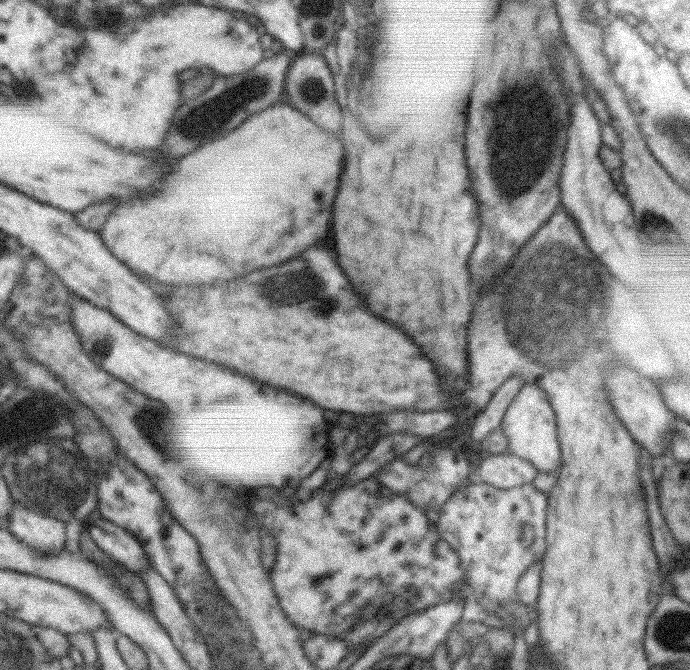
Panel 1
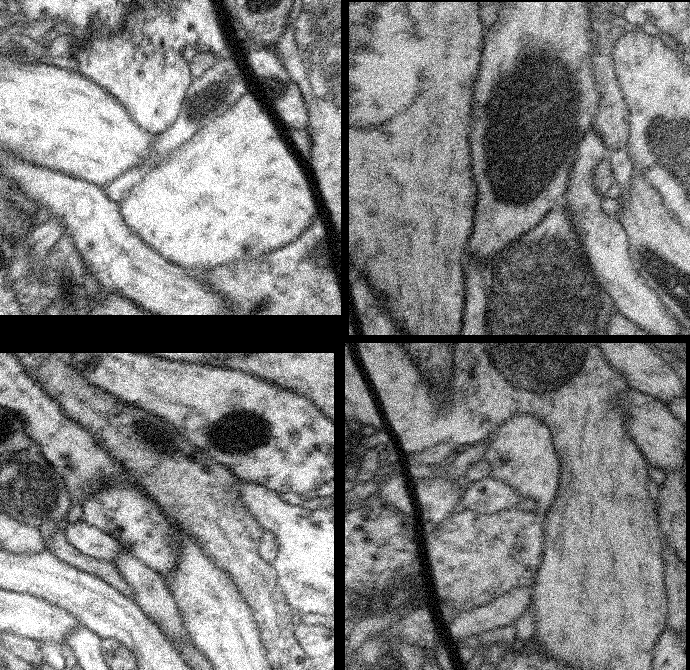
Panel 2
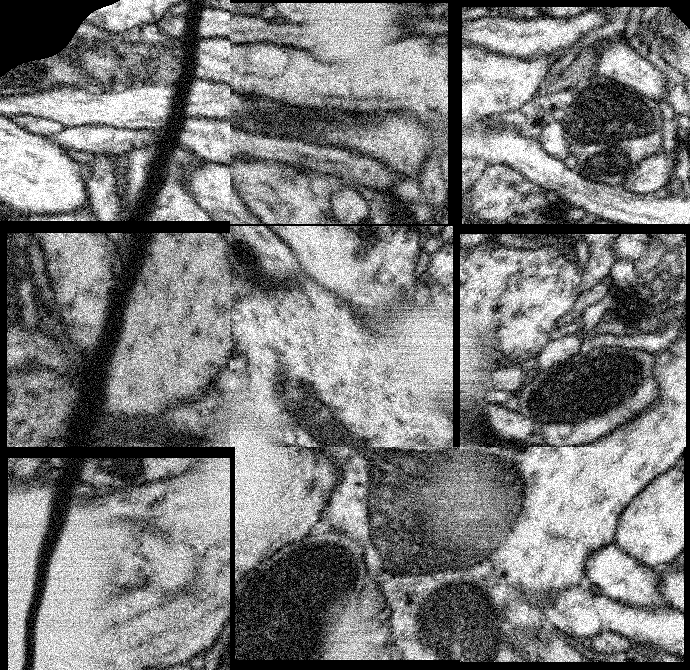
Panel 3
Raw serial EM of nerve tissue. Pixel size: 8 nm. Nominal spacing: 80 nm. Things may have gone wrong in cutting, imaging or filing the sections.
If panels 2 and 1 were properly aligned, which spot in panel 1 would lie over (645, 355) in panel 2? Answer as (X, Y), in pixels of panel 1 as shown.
(661, 343)

